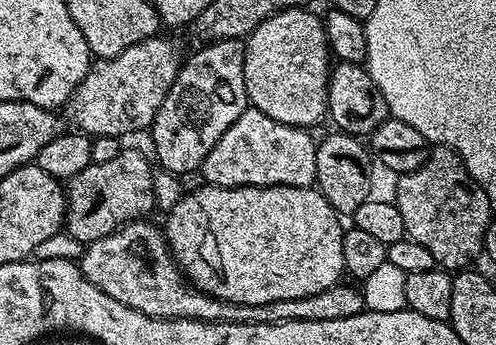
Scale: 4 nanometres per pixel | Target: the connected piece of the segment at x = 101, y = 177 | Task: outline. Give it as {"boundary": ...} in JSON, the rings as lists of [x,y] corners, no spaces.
{"boundary":[[[120,149],[113,160],[105,160],[105,164],[92,162],[77,176],[66,183],[67,216],[66,233],[84,244],[96,242],[121,229],[126,222],[137,222],[148,217],[151,209],[156,209],[154,196],[155,174],[151,166],[153,162],[139,150]]]}

